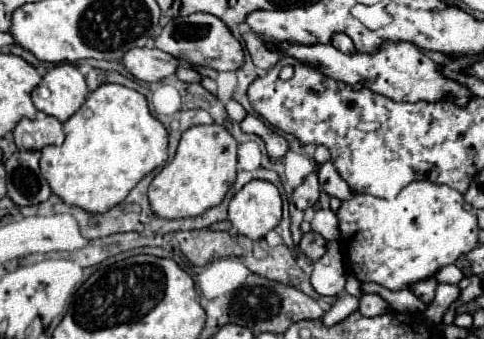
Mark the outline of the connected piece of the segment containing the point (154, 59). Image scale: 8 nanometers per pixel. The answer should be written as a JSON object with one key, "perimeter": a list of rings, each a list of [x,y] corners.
{"perimeter":[[[131,48],[123,54],[121,64],[129,74],[143,82],[159,82],[173,76],[179,68],[179,60],[159,48]]]}

